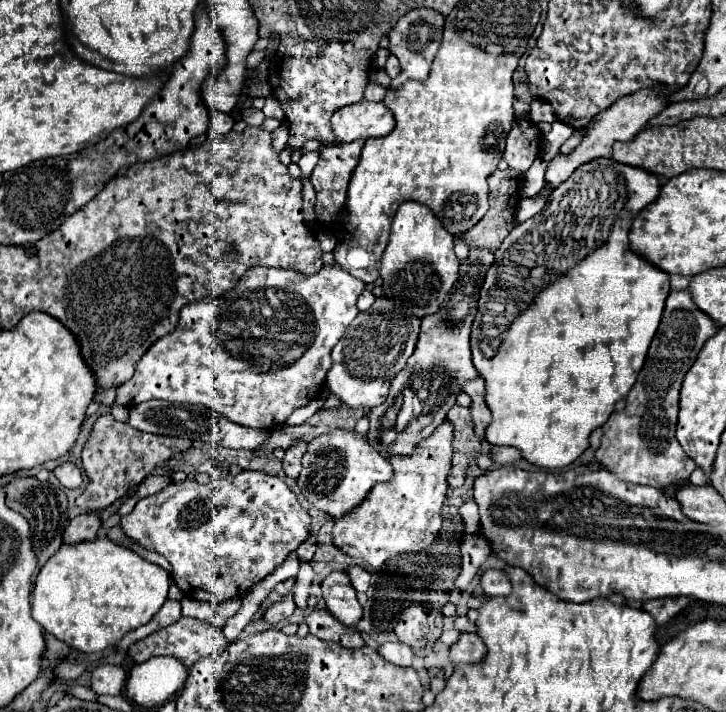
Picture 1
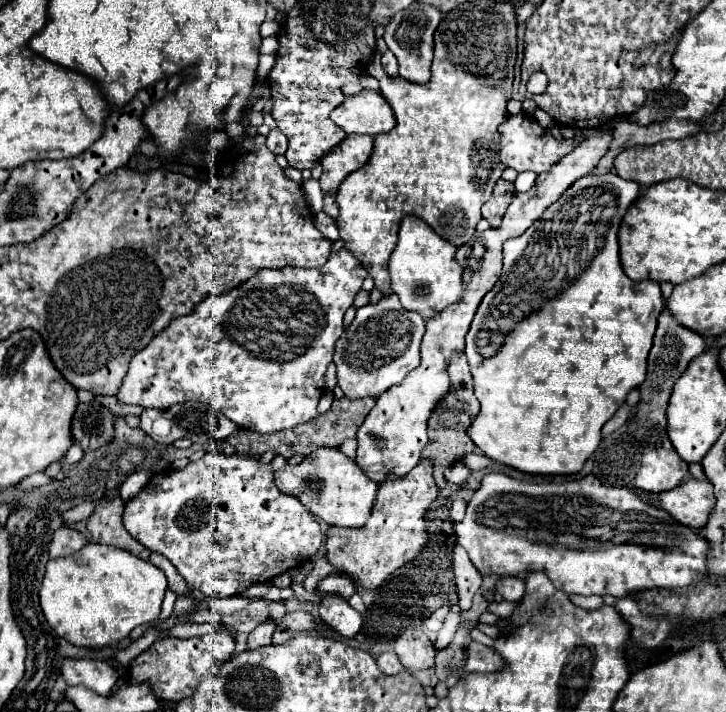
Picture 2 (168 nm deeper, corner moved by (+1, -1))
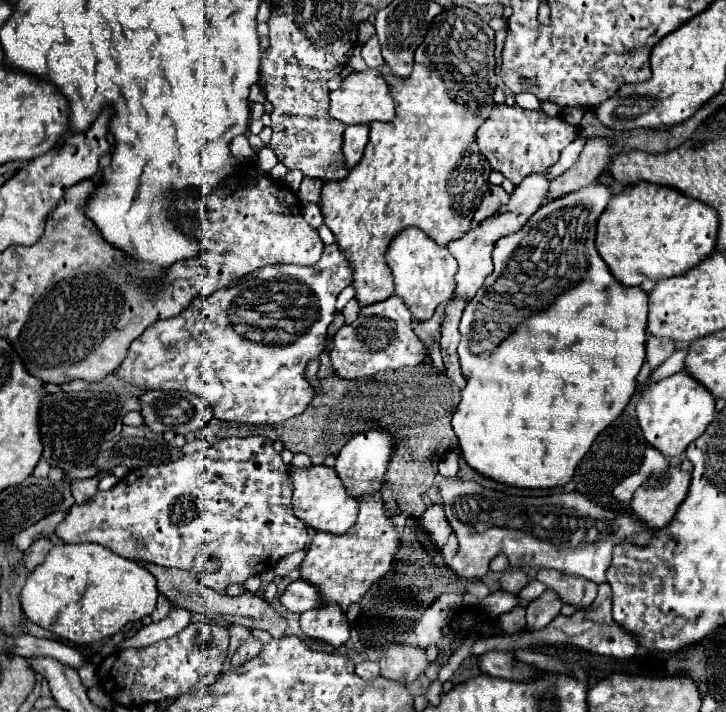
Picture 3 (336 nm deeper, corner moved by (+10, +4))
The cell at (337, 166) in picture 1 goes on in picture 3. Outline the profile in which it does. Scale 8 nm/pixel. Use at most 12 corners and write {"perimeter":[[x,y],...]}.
{"perimeter":[[368,124],[346,126],[342,152],[356,166],[368,142]]}

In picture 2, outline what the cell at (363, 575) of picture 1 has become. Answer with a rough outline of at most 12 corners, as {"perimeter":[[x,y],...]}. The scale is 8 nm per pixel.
{"perimeter":[[343,573],[325,577],[321,593],[337,593],[349,599],[357,589]]}

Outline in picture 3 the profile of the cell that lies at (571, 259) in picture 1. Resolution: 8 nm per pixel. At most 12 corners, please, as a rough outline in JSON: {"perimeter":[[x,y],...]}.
{"perimeter":[[538,208],[460,320],[466,464],[566,486],[636,392],[648,294]]}

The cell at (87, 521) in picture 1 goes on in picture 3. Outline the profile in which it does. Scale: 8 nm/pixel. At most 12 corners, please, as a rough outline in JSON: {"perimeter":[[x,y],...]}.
{"perimeter":[[48,538],[36,540],[24,552],[24,566],[32,572],[52,548]]}

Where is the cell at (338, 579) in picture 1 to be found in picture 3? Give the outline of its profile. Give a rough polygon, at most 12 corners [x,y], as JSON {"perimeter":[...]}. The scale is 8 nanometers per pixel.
{"perimeter":[[336,606],[300,614],[306,638],[334,648],[350,638],[346,614]]}

